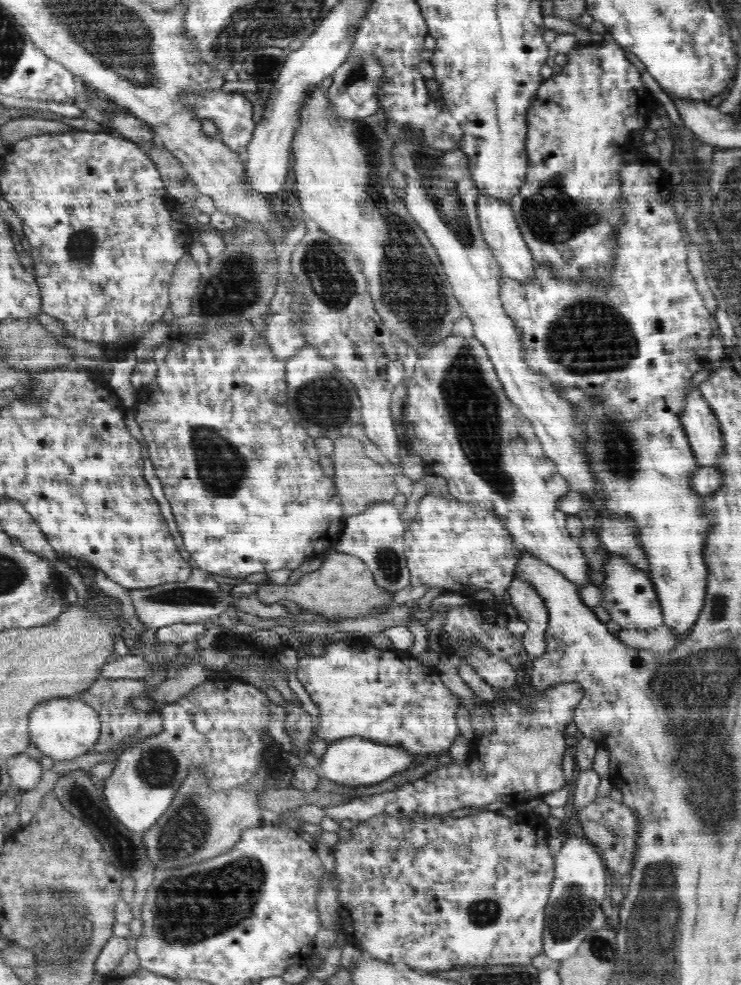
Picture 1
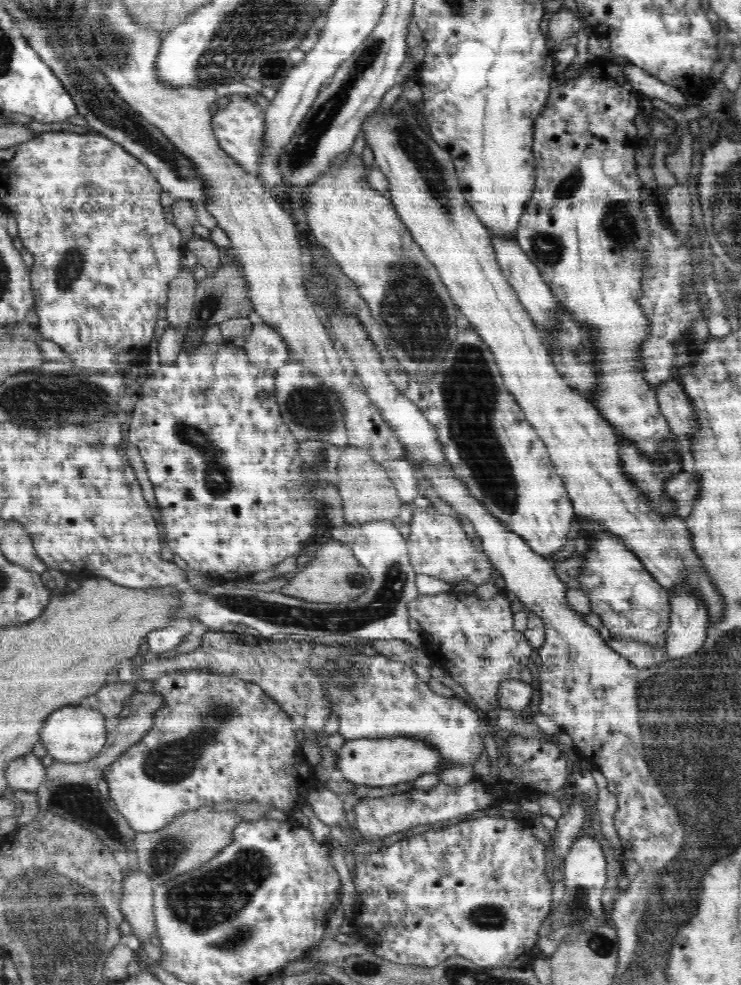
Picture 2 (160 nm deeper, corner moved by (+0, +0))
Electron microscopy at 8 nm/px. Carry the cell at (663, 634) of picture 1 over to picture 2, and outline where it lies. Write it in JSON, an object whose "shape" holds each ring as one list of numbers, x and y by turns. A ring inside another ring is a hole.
{"shape":[[622,639,608,640,607,645,640,670,656,667,659,663,668,660,664,646,656,648,652,644,640,644,635,640]]}

